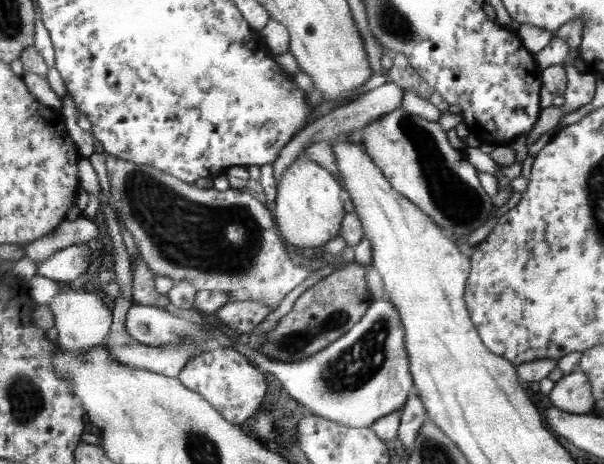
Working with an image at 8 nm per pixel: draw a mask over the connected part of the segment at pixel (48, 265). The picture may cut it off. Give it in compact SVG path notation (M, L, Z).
M82 244L72 245L56 251L37 266L37 273L54 281L70 282L86 273L91 263L92 250Z

